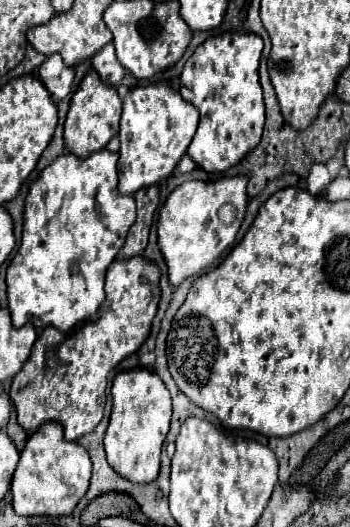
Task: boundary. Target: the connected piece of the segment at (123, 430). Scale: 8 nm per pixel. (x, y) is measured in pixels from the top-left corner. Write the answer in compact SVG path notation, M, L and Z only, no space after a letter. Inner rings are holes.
M131 369L115 375L111 385L113 411L105 431L109 465L133 483L151 483L159 475L161 447L171 421L171 395L151 369Z

